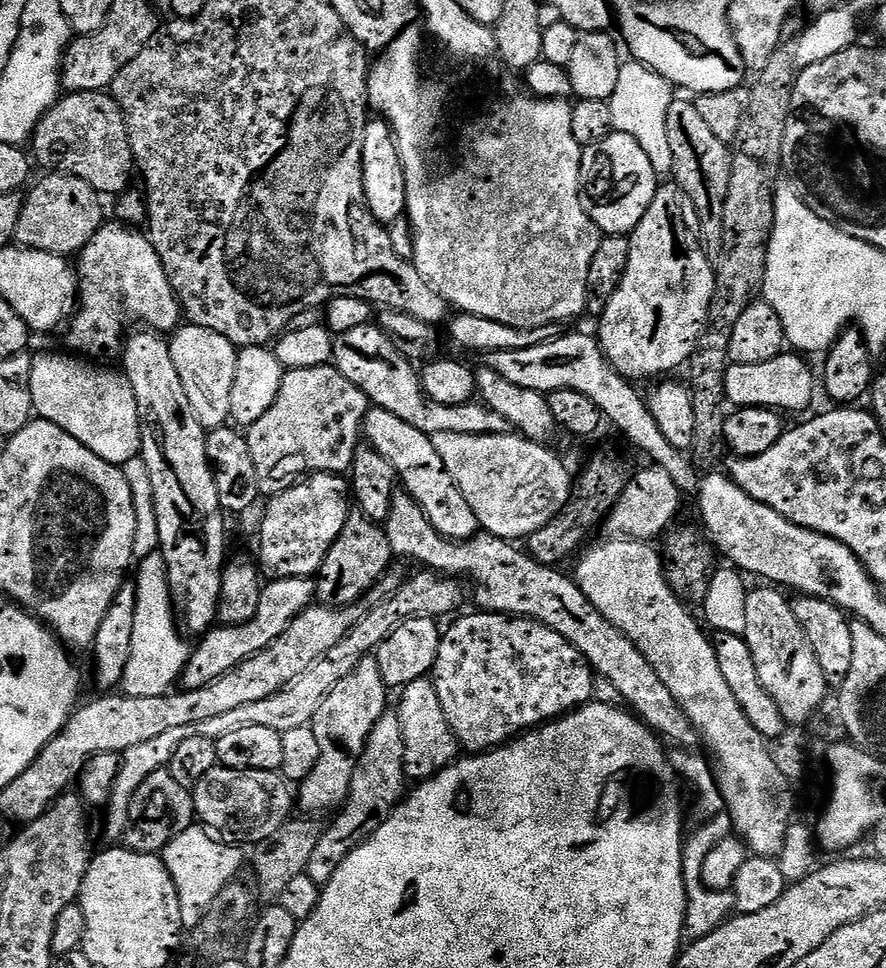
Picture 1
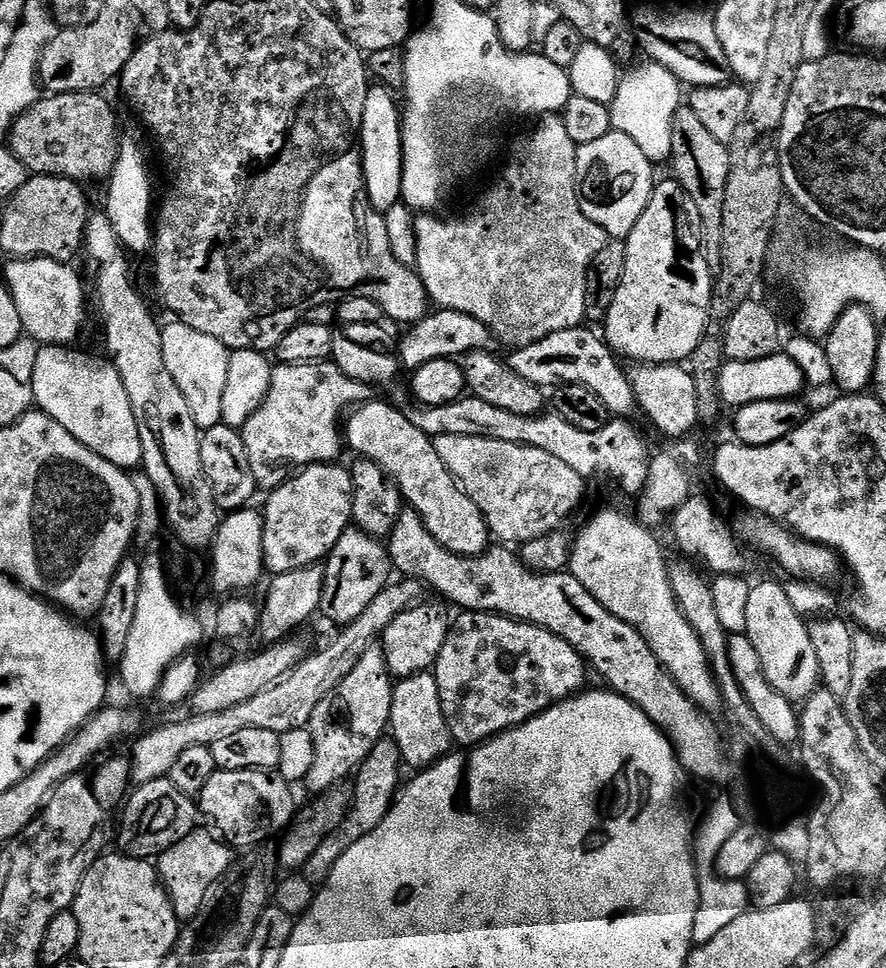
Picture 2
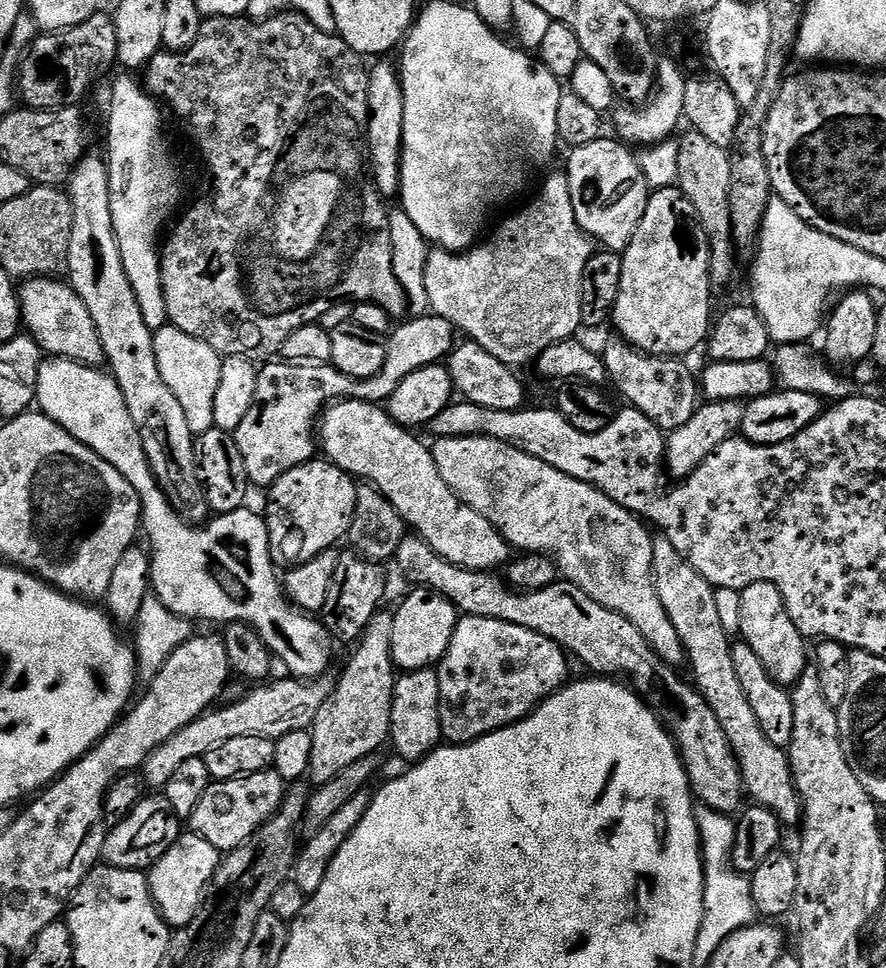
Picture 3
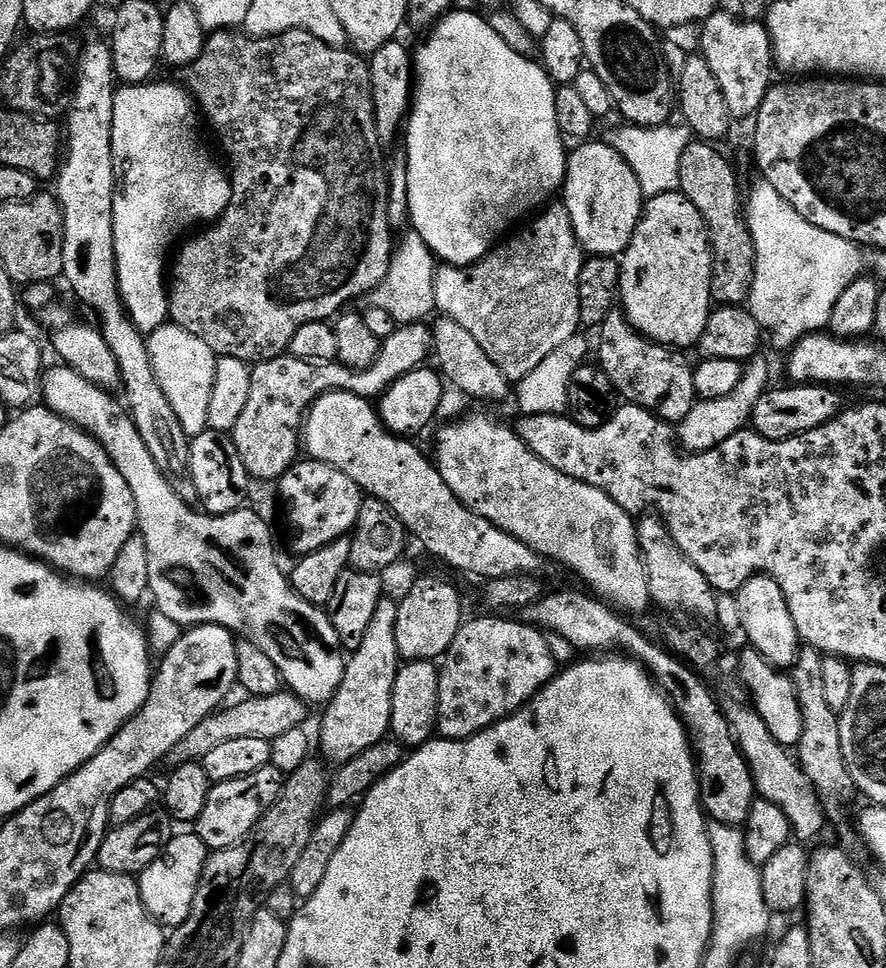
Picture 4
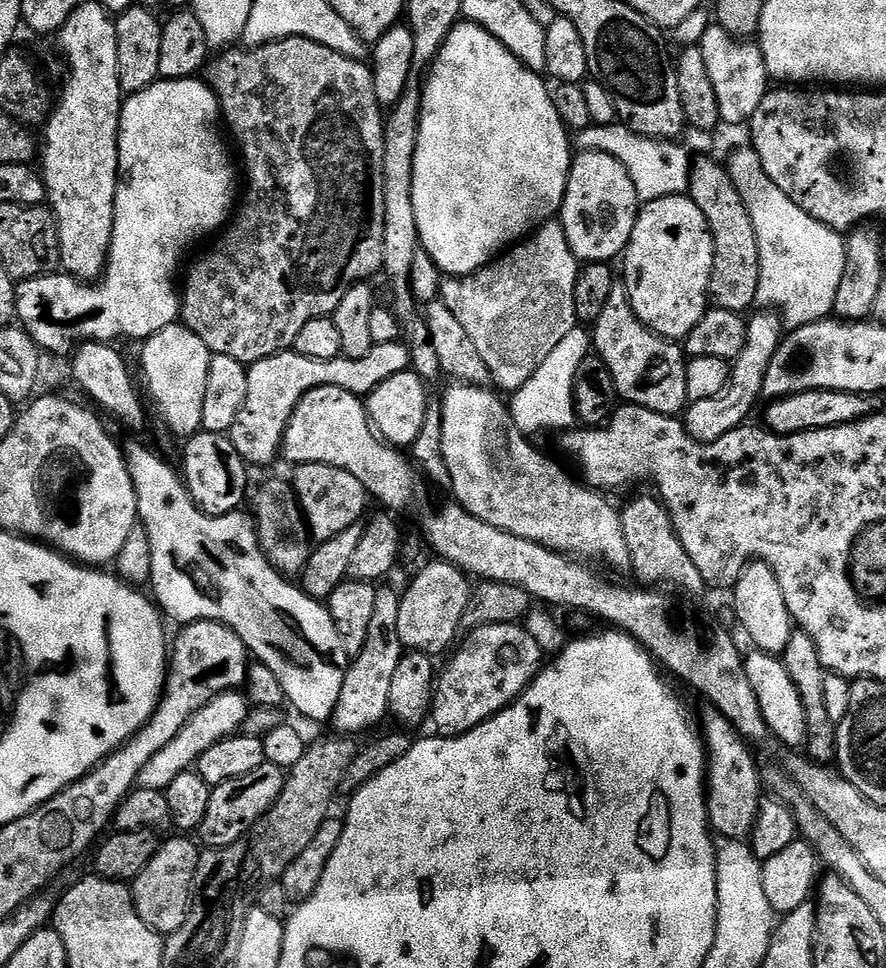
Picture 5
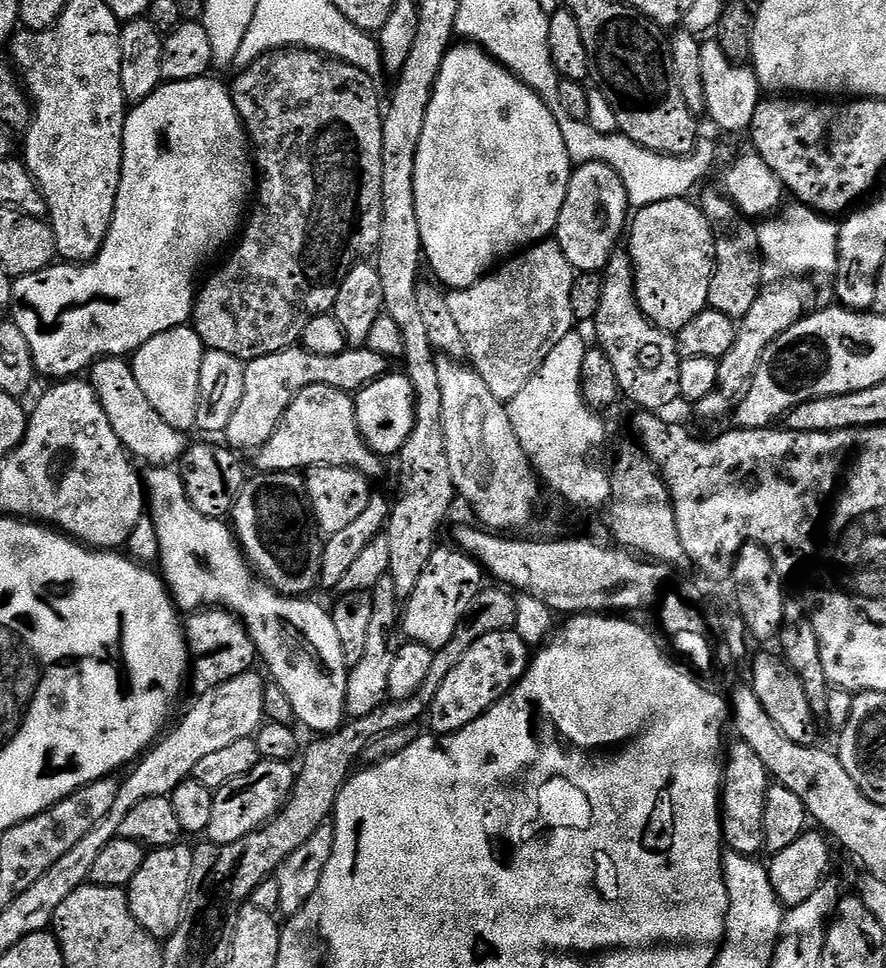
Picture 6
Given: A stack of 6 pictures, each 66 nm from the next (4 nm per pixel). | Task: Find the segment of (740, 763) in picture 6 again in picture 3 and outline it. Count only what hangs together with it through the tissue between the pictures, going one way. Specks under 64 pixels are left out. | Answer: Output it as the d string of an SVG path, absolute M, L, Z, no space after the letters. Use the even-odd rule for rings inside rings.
M415 534L405 535L402 546L398 546L396 551L395 564L397 570L409 580L409 585L428 588L432 592L442 594L456 608L457 613L465 616L494 618L502 622L510 622L514 626L526 626L526 630L534 630L538 634L550 638L575 659L577 656L586 667L596 671L593 673L604 678L627 678L631 687L641 697L646 698L652 711L659 716L660 723L667 728L668 735L676 741L680 761L683 762L688 775L688 786L692 789L693 797L703 807L713 808L719 812L736 814L741 811L746 800L744 779L740 773L740 762L726 738L726 730L722 730L722 722L718 722L714 710L710 710L706 698L700 691L693 687L687 679L684 681L676 673L679 671L655 652L652 643L644 637L642 630L638 630L638 626L634 626L634 622L622 618L622 614L611 612L609 608L603 608L577 584L557 582L546 586L541 592L521 592L511 587L503 575L492 572L472 572L468 568L454 566L450 562L446 562L446 558L439 556L424 539Z

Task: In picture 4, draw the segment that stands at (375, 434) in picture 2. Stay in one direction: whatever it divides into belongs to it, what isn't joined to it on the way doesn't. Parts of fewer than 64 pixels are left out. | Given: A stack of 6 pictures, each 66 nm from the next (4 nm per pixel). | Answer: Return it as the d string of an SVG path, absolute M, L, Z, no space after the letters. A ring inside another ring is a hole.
M327 392L325 396L318 397L308 409L302 429L302 448L311 459L326 462L326 466L334 466L334 470L342 470L342 474L354 478L365 497L386 502L386 506L390 506L393 514L404 523L409 537L415 543L417 540L442 563L460 572L469 572L472 576L484 576L485 581L503 576L536 574L542 565L541 556L518 538L506 534L486 518L471 512L454 494L454 490L446 486L435 463L429 457L427 460L412 442L411 439L397 436L381 422L377 405L369 397L353 392Z

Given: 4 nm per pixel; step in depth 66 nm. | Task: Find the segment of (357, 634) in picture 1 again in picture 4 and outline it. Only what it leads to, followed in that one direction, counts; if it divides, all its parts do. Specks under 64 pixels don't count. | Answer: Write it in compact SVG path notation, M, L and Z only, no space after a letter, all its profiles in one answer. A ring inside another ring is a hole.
M287 690L269 696L248 696L240 699L244 700L238 701L233 708L217 710L198 726L194 726L194 730L190 730L190 734L186 734L186 738L172 751L171 763L177 765L203 761L204 756L210 754L210 750L214 750L222 742L231 742L233 738L273 740L278 738L278 734L286 734L286 730L301 727L310 712L309 705L302 698Z

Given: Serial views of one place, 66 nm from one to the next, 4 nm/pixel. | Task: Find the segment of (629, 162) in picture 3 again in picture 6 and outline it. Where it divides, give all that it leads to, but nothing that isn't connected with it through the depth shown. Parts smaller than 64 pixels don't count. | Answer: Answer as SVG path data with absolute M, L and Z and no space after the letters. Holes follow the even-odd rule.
M602 162L582 164L573 171L570 178L554 239L560 245L562 254L566 254L573 270L577 273L600 274L608 265L613 252L617 251L616 239L623 232L625 235L629 220L630 205L626 186L622 186L622 178L618 178L616 171Z

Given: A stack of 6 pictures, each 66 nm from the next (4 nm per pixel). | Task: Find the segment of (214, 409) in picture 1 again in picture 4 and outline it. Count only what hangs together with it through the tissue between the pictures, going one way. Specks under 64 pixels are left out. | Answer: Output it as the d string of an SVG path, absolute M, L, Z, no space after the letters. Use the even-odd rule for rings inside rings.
M171 322L147 333L146 339L154 378L158 378L158 386L162 386L162 394L166 394L166 402L170 402L184 433L191 438L209 431L210 394L214 391L214 370L218 359L216 352L210 350L202 338L194 338L190 330L182 330L182 326Z

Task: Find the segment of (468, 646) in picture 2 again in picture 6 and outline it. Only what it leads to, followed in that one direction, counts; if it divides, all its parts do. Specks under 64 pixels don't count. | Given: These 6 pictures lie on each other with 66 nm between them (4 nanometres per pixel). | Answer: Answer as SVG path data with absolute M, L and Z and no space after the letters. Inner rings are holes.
M515 630L499 632L498 634L486 634L478 638L462 654L458 666L442 678L442 686L438 686L438 694L434 694L434 702L428 709L427 723L432 723L431 731L437 736L448 736L452 732L462 730L470 726L490 706L494 706L499 700L508 695L508 691L515 686L526 674L530 663L530 646L518 638Z

